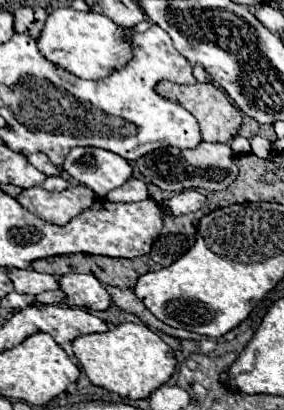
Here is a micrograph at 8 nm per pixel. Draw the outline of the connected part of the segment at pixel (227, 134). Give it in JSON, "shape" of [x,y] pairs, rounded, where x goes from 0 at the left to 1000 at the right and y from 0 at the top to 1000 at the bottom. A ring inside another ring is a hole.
{"shape":[[[567,200],[567,205],[553,205],[553,224],[595,244],[630,249],[694,288],[694,298],[708,307],[708,332],[722,346],[806,346],[849,317],[849,302],[856,302],[849,273],[827,263],[827,254],[806,244],[806,234],[743,200],[715,200],[715,205],[694,200],[694,205],[665,205],[665,210]]]}

